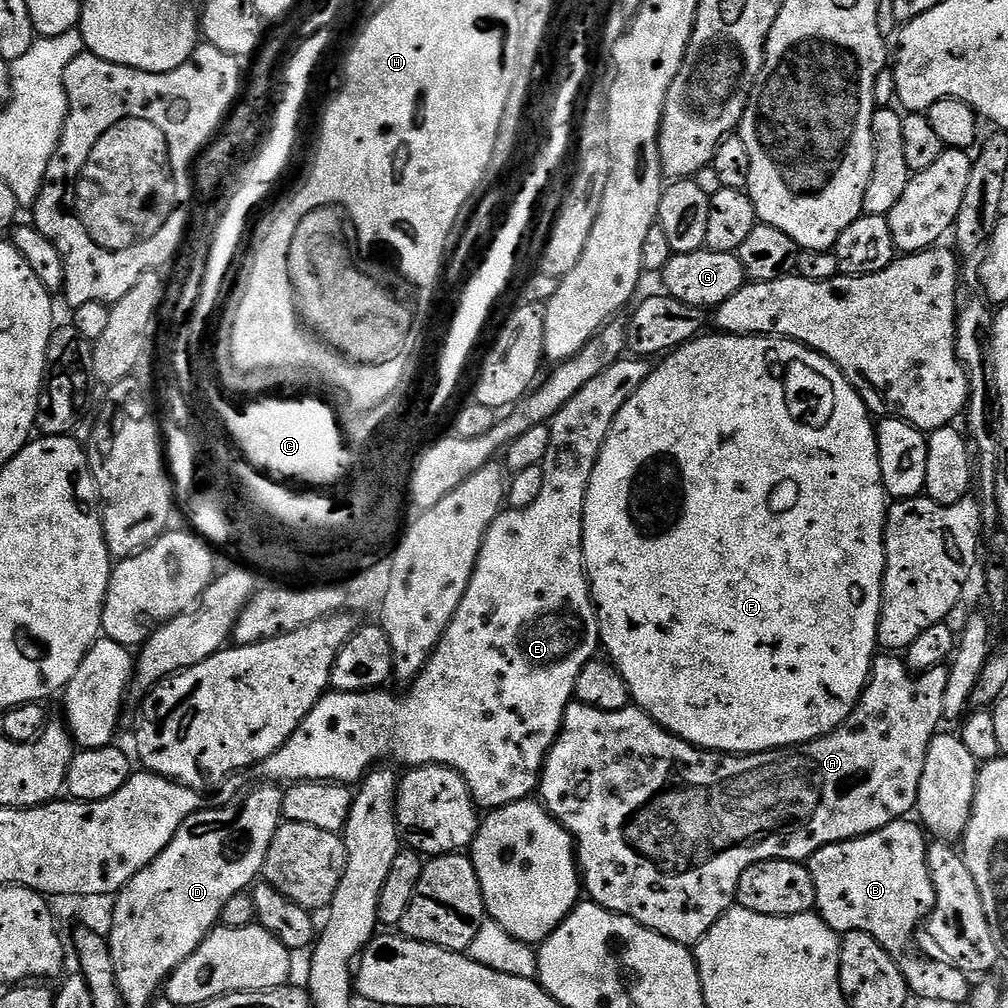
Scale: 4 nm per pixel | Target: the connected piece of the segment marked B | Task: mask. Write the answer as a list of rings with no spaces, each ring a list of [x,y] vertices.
[[[911,819],[895,820],[890,822],[890,826],[882,826],[882,830],[871,832],[865,836],[860,836],[856,840],[844,840],[841,844],[831,844],[830,846],[822,846],[822,850],[818,850],[806,861],[808,873],[814,878],[814,890],[816,891],[816,907],[815,911],[821,918],[829,924],[837,934],[846,932],[865,932],[874,937],[878,943],[883,946],[891,956],[903,958],[908,952],[908,943],[912,940],[912,931],[916,927],[923,925],[928,917],[932,915],[932,907],[936,905],[936,891],[934,890],[934,882],[932,881],[932,873],[928,870],[928,845],[929,841],[924,840],[926,832],[919,823],[913,822]]]

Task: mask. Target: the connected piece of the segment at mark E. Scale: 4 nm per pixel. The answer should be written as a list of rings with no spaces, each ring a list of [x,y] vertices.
[[[621,358],[612,363],[609,368],[602,370],[598,378],[586,382],[562,410],[550,421],[550,451],[546,454],[544,463],[544,485],[542,494],[538,494],[538,502],[534,506],[526,506],[519,510],[504,510],[497,516],[496,520],[488,528],[484,535],[484,545],[474,566],[474,574],[470,578],[470,586],[466,586],[466,594],[445,630],[444,637],[438,642],[433,650],[432,657],[428,664],[411,681],[409,690],[405,696],[395,696],[389,690],[373,690],[371,692],[338,692],[329,690],[324,693],[323,698],[306,714],[306,718],[290,734],[290,738],[270,758],[266,758],[258,765],[258,772],[265,776],[265,781],[276,786],[288,786],[293,782],[331,782],[334,784],[346,784],[356,786],[363,781],[364,777],[377,767],[381,762],[388,762],[388,759],[397,760],[408,768],[421,768],[427,764],[441,764],[447,768],[453,768],[456,772],[462,773],[466,786],[470,786],[470,794],[476,799],[477,809],[491,810],[510,806],[519,800],[527,800],[540,787],[540,773],[544,770],[544,763],[548,761],[548,753],[556,744],[556,737],[560,735],[560,729],[564,726],[564,712],[569,704],[573,703],[576,694],[576,683],[578,676],[591,660],[597,659],[601,651],[600,642],[600,619],[596,617],[596,606],[592,602],[592,585],[588,582],[588,571],[584,568],[584,503],[586,502],[586,490],[592,477],[594,466],[600,457],[602,446],[610,434],[610,426],[622,410],[622,406],[646,382],[650,364],[644,358]]]

